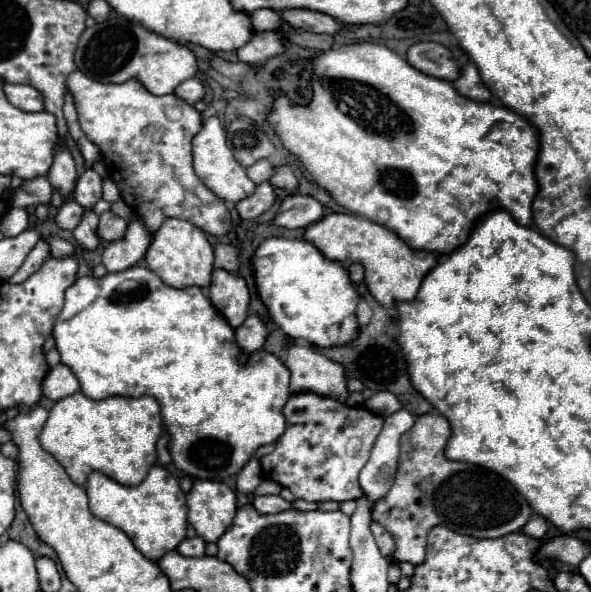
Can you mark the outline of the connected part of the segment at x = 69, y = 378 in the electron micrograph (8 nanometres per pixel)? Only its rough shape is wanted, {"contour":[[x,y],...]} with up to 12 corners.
{"contour":[[68,365],[52,367],[42,391],[52,401],[80,391]]}

